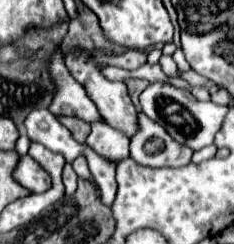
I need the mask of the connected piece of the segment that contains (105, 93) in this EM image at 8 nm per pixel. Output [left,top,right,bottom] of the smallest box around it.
[65,47,147,137]

